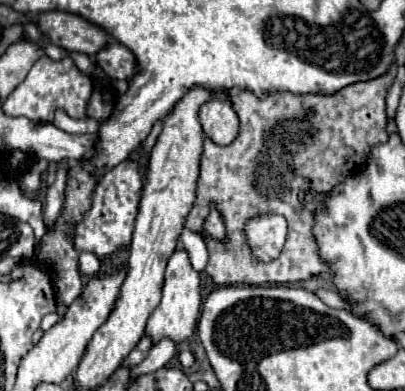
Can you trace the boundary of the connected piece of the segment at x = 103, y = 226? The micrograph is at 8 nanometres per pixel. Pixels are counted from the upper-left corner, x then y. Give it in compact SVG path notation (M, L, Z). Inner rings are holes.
M125 159L113 169L109 169L105 175L101 175L93 189L91 209L85 213L85 217L79 223L73 225L73 247L79 253L83 251L95 253L101 261L107 261L117 251L127 249L131 243L133 221L139 209L141 189L143 189L141 169L139 163L133 159Z

